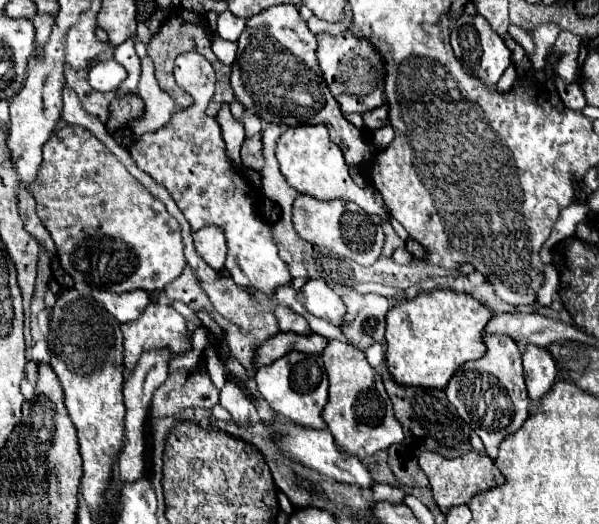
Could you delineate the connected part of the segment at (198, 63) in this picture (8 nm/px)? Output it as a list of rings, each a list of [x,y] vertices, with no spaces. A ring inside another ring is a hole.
[[[184,52],[176,58],[174,78],[176,84],[194,98],[194,104],[174,112],[170,122],[160,130],[142,134],[130,148],[132,160],[170,192],[192,232],[212,224],[224,230],[228,246],[226,270],[238,286],[254,288],[272,296],[276,286],[290,284],[290,274],[278,256],[278,246],[274,244],[270,226],[256,216],[254,196],[248,196],[234,184],[234,166],[226,154],[220,124],[216,118],[206,116],[206,106],[214,96],[214,68],[206,58],[202,58],[202,54]]]

